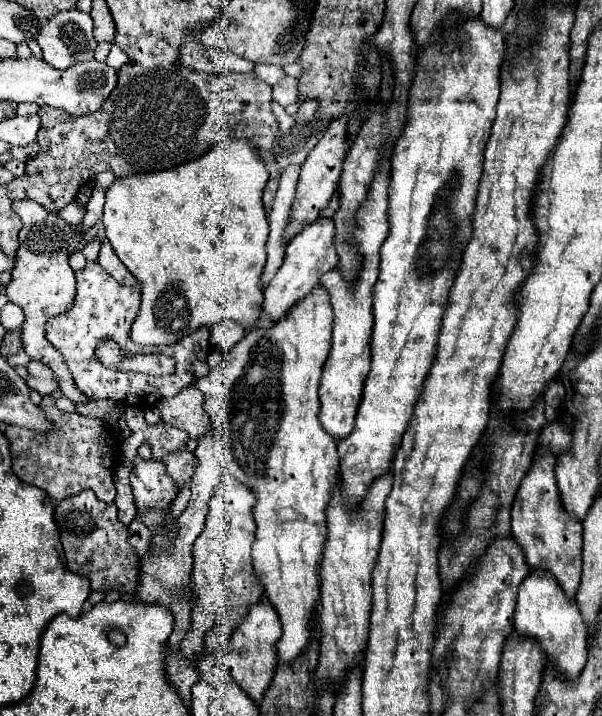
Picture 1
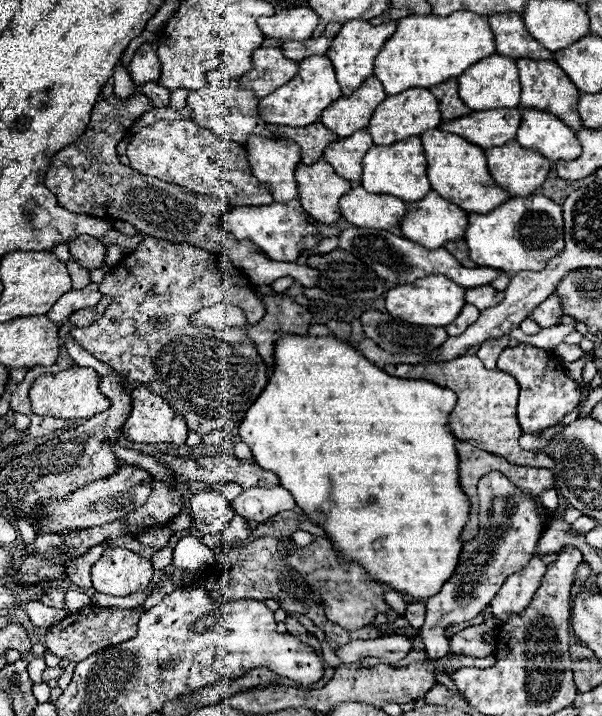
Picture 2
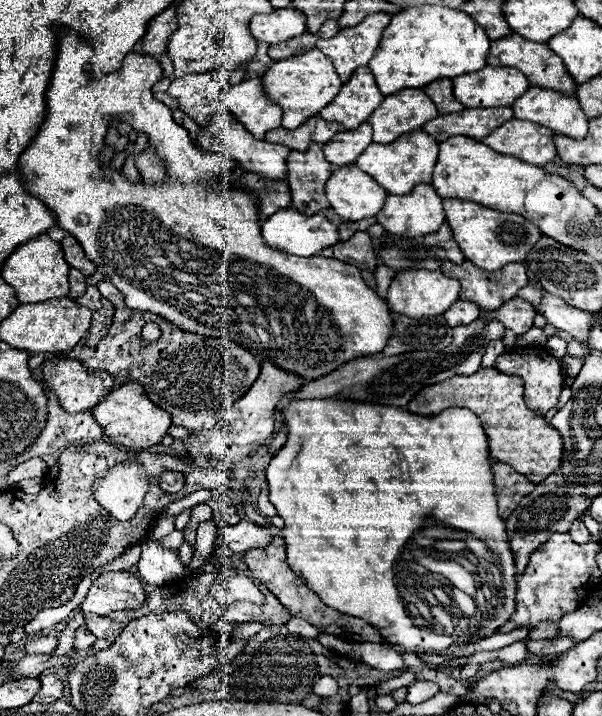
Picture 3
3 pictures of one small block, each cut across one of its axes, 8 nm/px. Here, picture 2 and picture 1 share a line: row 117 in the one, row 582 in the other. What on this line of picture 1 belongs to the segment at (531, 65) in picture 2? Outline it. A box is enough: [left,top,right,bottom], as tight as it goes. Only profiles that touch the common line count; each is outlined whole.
[512,456,582,598]

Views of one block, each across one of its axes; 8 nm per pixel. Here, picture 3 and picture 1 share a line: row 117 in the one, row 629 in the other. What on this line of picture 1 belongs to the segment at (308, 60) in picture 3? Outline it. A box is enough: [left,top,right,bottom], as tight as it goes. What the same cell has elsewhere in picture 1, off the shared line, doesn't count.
[194,282,338,662]

